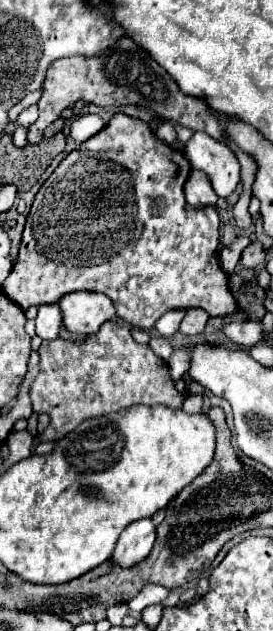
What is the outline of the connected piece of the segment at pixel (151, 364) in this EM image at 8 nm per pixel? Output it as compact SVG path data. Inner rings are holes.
M107 321L99 333L81 341L43 341L37 353L41 357L39 375L35 377L29 395L33 411L51 417L49 427L39 433L41 441L59 441L85 419L109 415L131 407L133 403L165 403L173 409L181 409L185 401L175 389L167 361L157 357L149 345L139 345L131 337L129 327L117 325L115 321Z

